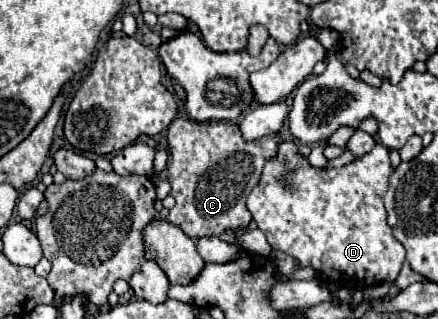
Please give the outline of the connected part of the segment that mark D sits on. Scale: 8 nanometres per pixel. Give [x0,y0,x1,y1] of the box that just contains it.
[247,142,405,283]

